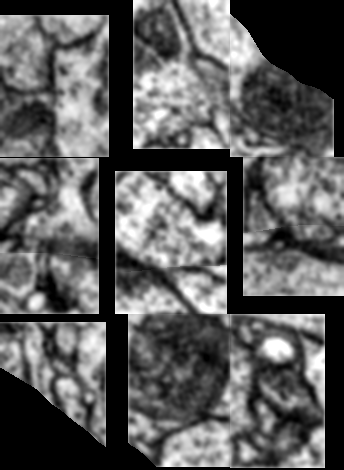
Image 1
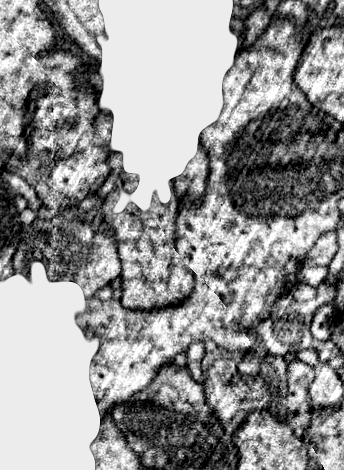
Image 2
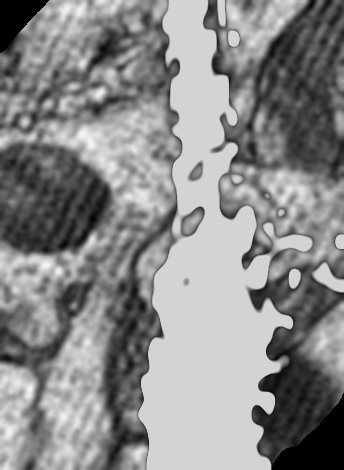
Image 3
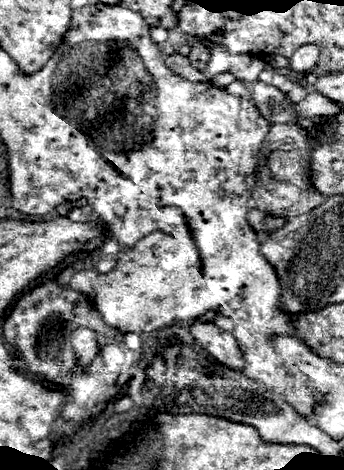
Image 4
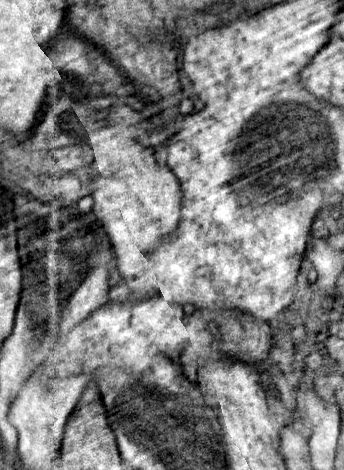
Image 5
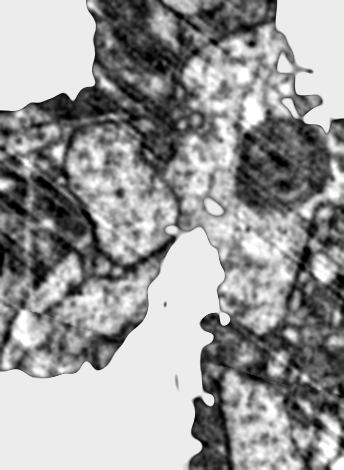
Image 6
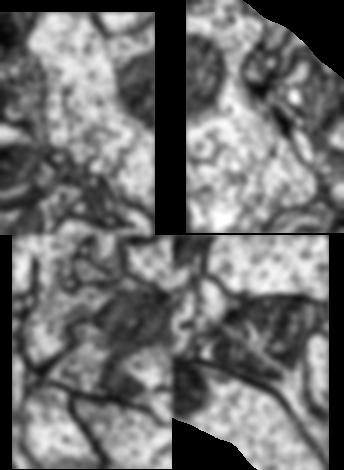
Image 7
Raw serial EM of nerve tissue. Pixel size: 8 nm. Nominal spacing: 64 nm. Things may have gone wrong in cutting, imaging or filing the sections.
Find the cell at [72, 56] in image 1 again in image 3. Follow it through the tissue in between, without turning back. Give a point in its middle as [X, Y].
[54, 199]

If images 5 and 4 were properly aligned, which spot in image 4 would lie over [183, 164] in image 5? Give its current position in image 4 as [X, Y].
[138, 223]

